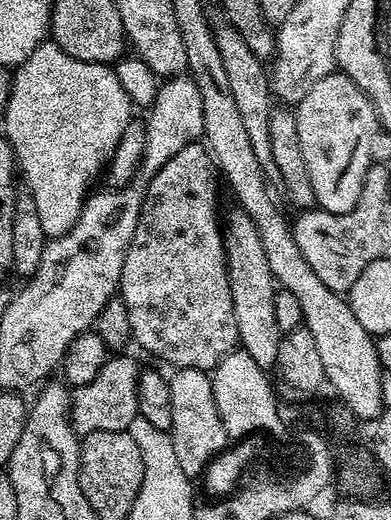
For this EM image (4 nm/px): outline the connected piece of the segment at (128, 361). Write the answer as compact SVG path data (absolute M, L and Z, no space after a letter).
M112 355L90 379L90 383L75 386L71 390L72 412L70 420L72 428L77 434L93 433L94 431L118 431L123 433L130 427L130 423L138 416L140 408L138 407L138 395L136 388L140 382L142 365L139 365L132 357L128 355Z

